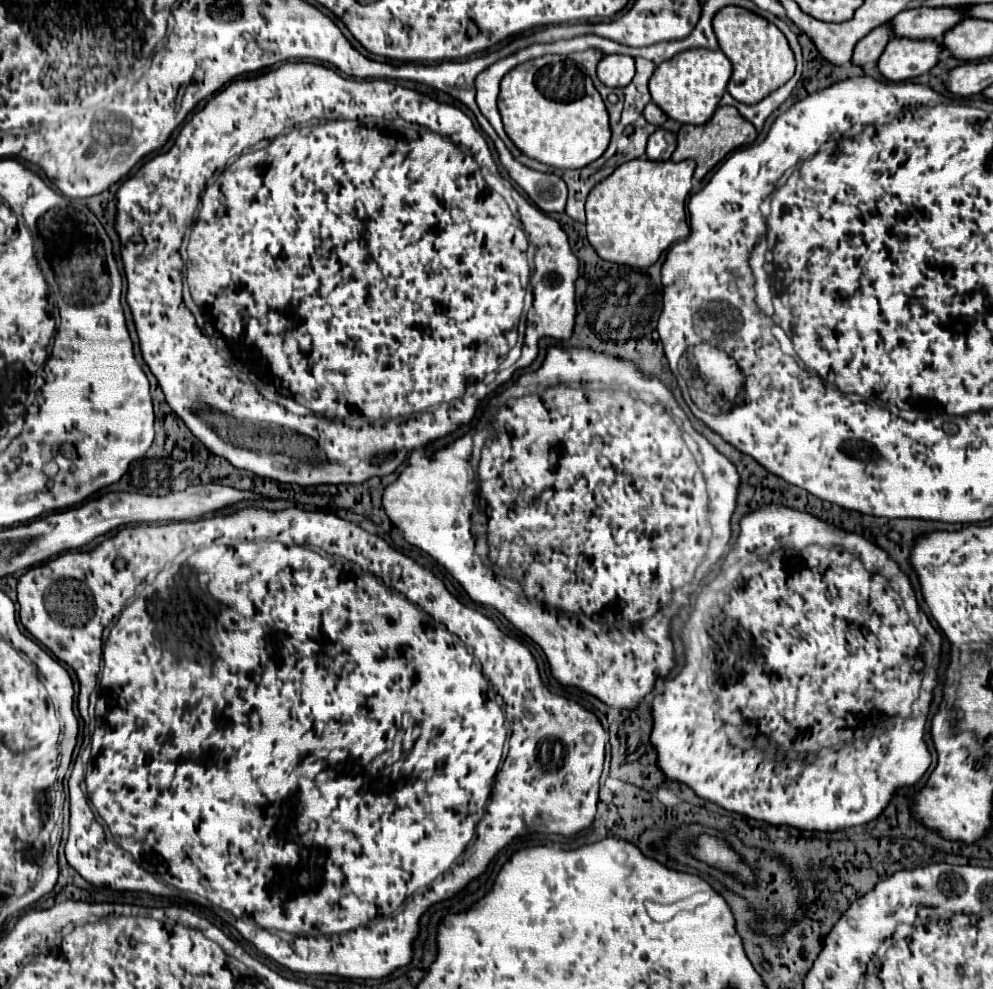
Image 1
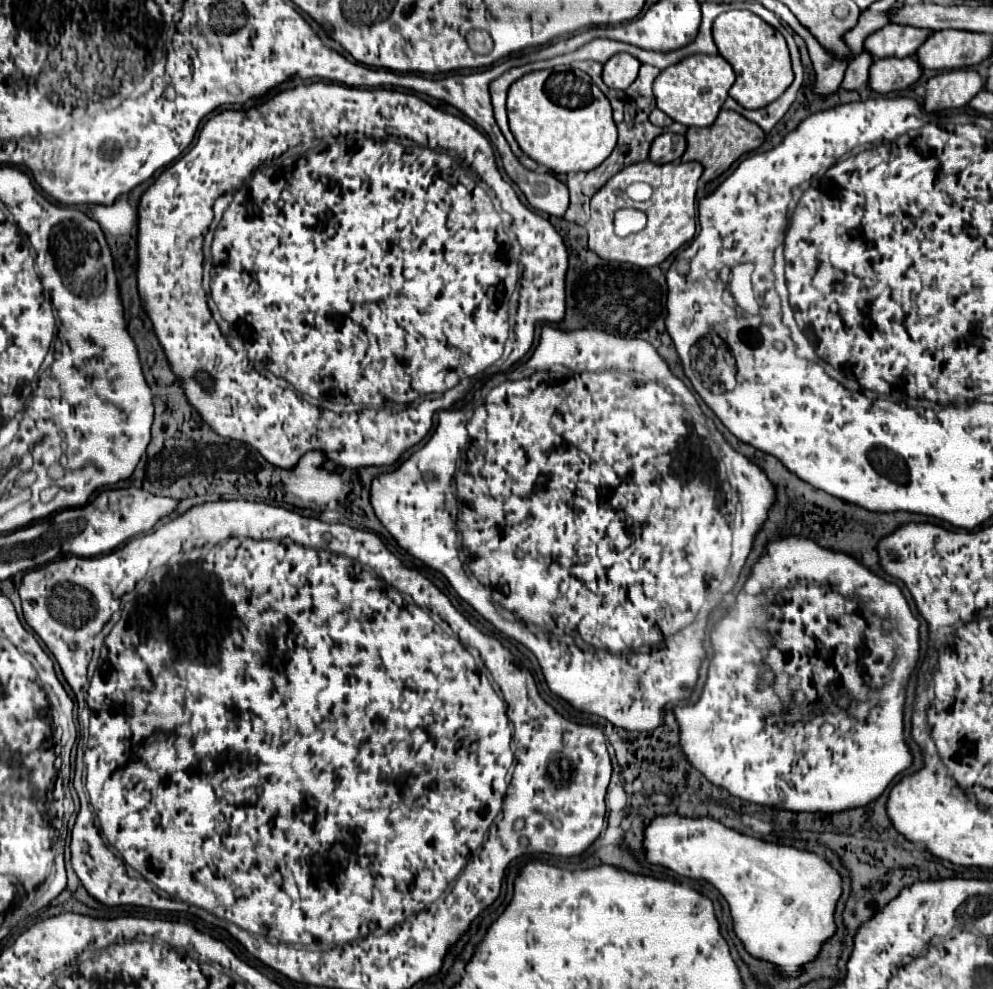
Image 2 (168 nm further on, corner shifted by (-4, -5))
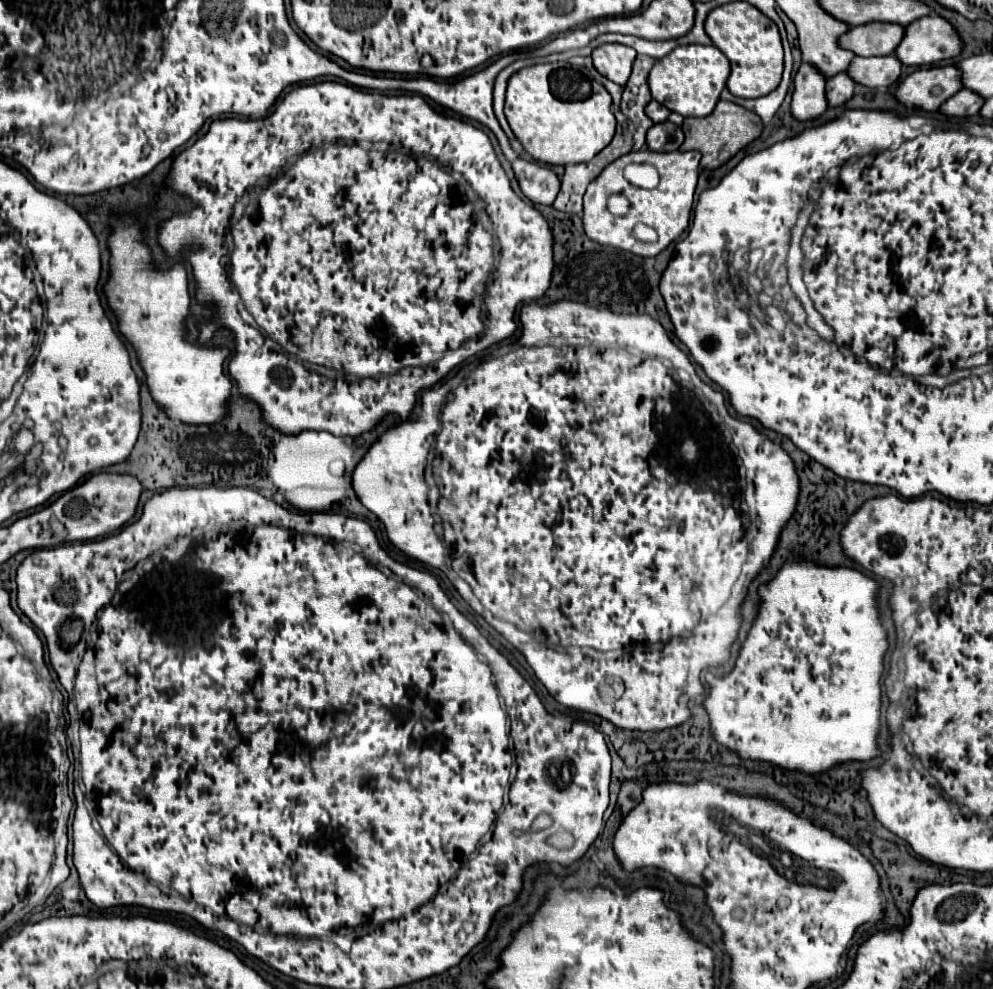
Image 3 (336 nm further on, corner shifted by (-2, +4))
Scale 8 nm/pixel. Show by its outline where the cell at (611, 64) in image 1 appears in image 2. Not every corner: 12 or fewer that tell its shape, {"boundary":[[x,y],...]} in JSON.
{"boundary":[[615,54],[603,66],[603,82],[627,90],[641,62]]}

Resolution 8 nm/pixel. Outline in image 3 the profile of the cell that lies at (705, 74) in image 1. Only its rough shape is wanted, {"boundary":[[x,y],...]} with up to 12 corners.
{"boundary":[[681,45],[649,73],[655,101],[707,117],[729,79],[715,45]]}

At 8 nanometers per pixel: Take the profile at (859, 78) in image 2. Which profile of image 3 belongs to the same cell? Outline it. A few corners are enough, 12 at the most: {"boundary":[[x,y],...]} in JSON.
{"boundary":[[847,71],[827,79],[829,105],[851,99],[855,81]]}

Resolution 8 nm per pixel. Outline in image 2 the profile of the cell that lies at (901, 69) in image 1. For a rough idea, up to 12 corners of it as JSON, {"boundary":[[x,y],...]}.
{"boundary":[[881,58],[869,68],[877,94],[909,88],[921,76],[915,58]]}

